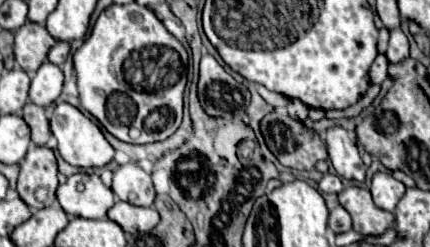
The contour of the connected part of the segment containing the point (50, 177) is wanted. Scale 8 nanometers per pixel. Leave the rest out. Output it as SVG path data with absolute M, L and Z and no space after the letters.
M31 144L27 156L21 162L21 172L19 172L19 182L17 182L17 192L23 198L23 202L29 208L43 208L45 204L39 204L33 198L33 190L37 186L45 186L49 194L53 196L59 180L57 180L57 160L51 148L47 146L35 146Z

